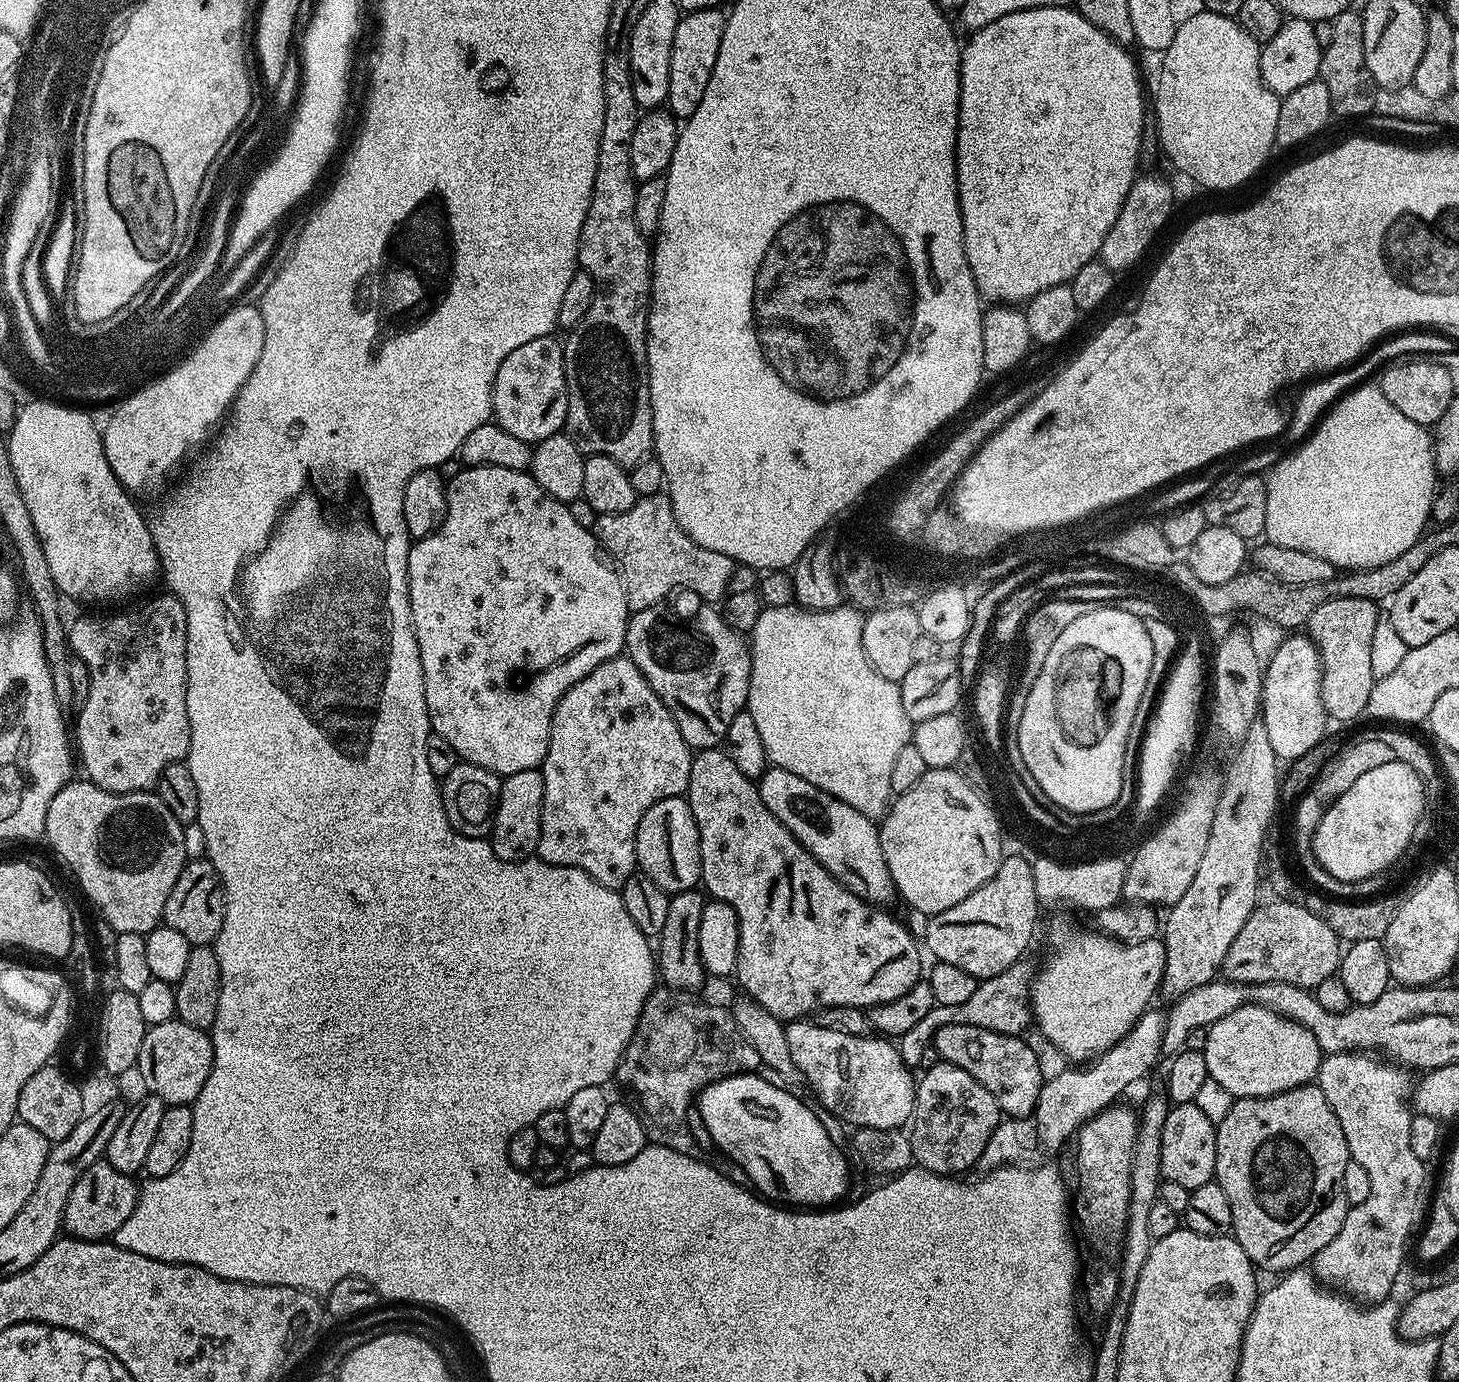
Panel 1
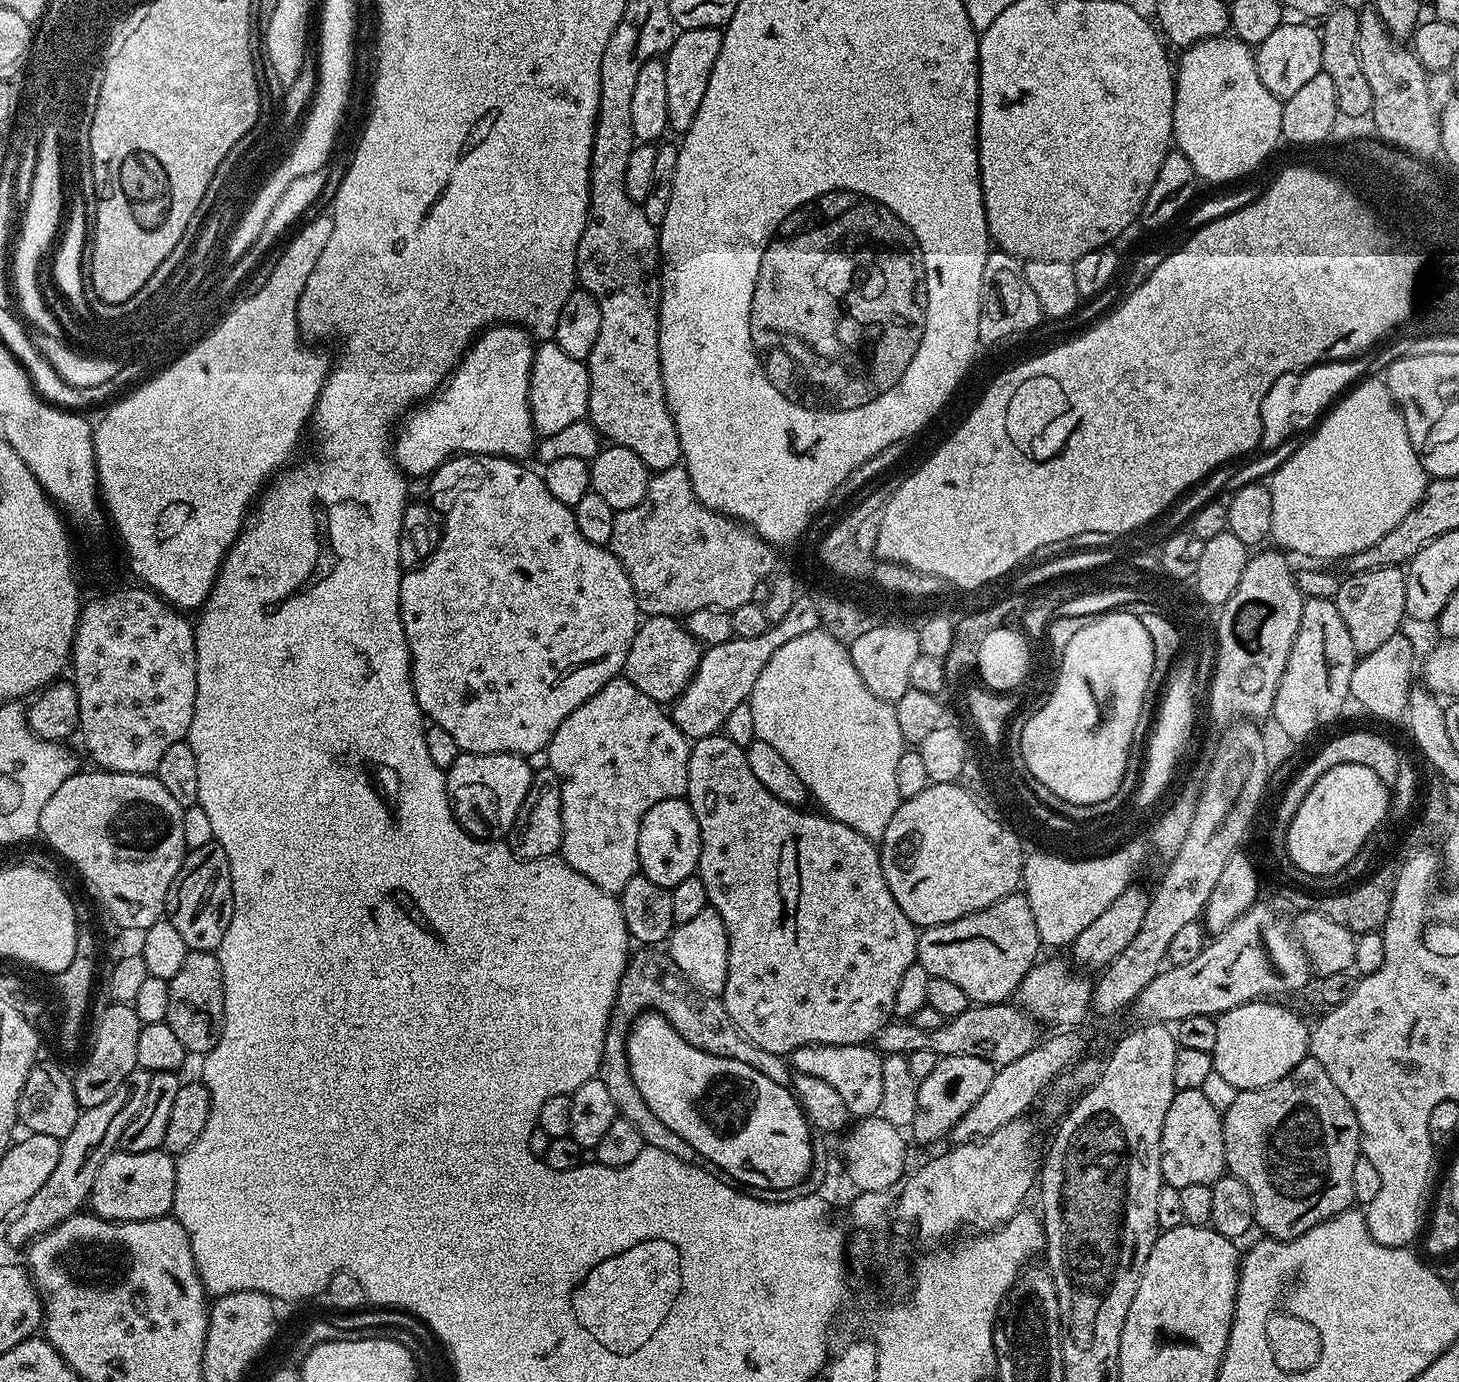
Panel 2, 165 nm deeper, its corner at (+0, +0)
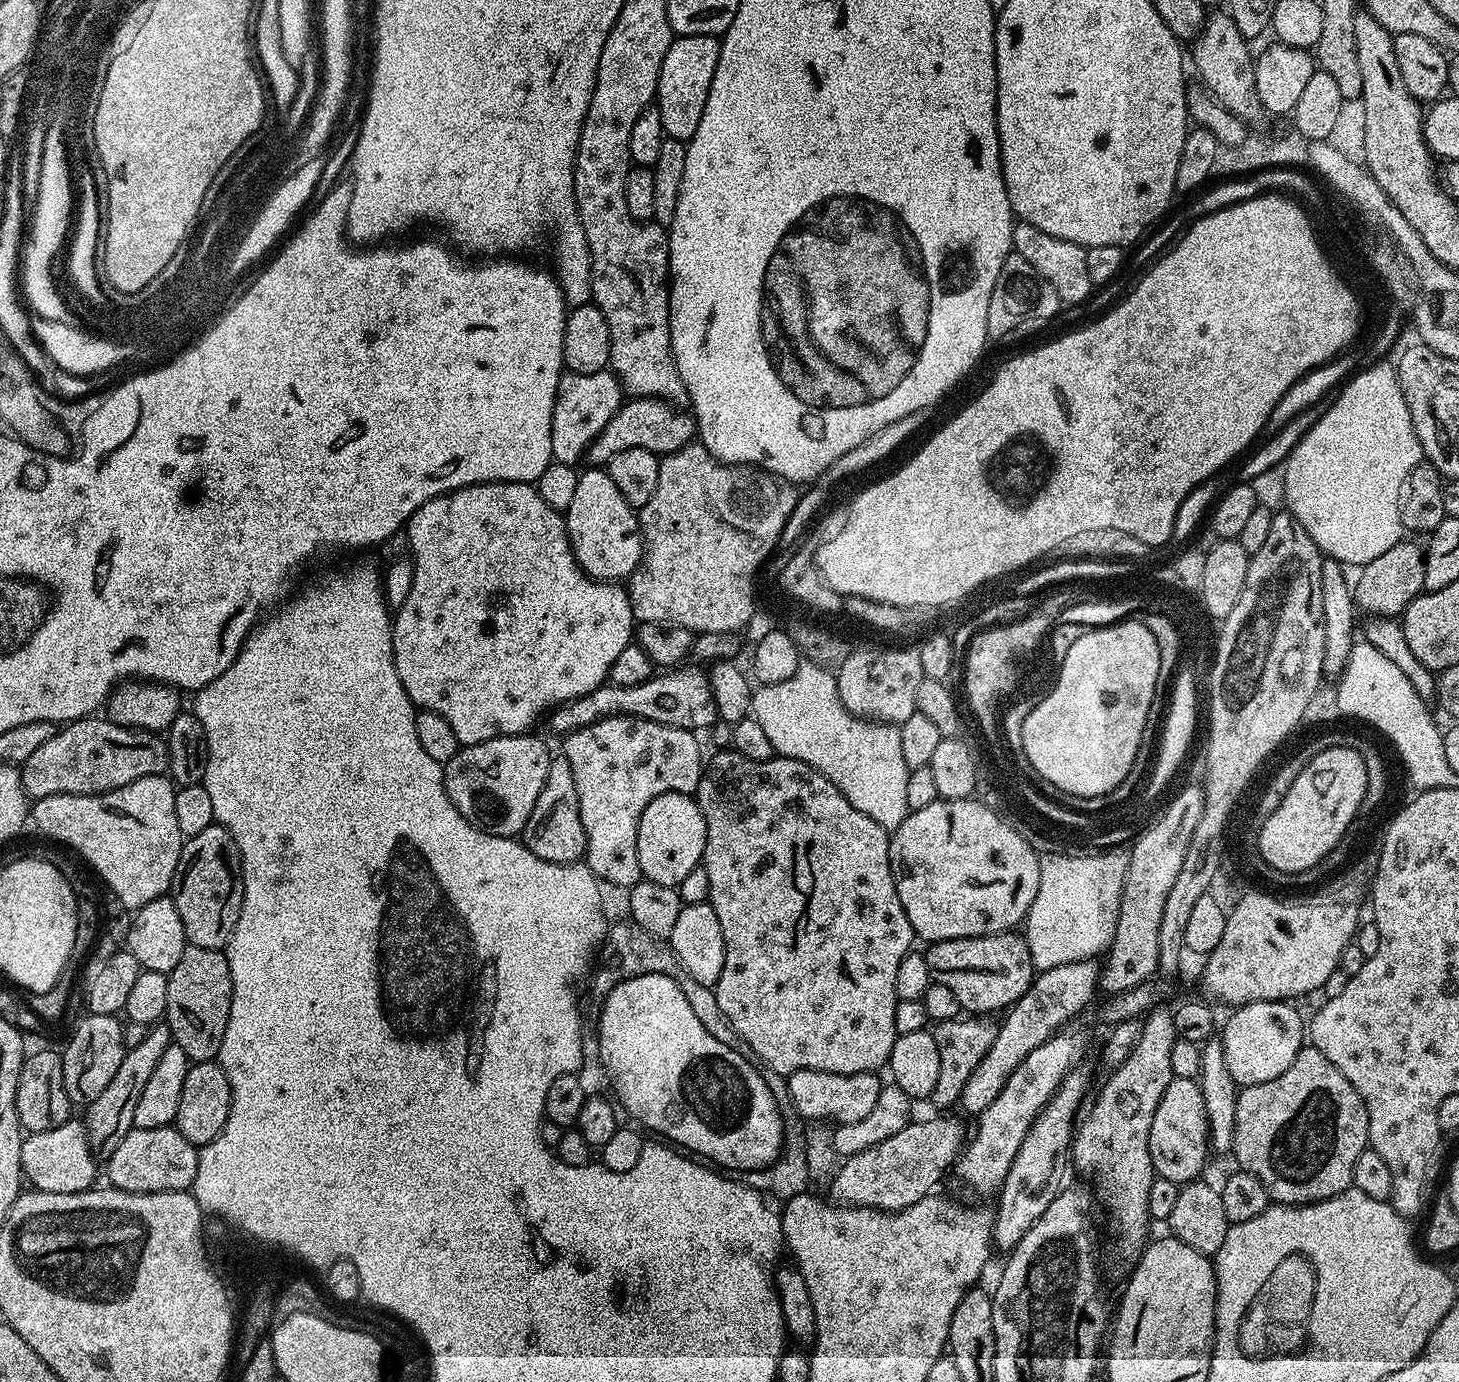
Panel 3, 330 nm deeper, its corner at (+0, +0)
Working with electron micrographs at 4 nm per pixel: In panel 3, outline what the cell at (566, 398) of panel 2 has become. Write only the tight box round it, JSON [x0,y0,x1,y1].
[550,370,622,465]

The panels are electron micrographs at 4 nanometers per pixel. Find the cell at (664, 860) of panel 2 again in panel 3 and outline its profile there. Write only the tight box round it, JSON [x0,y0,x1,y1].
[638,792,706,888]

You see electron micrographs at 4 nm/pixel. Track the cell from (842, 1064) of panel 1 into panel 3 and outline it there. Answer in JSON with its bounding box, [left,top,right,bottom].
[786,1070,882,1125]

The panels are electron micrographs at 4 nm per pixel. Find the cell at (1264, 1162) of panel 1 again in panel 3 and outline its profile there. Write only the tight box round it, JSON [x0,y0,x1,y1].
[1231,1047,1369,1205]

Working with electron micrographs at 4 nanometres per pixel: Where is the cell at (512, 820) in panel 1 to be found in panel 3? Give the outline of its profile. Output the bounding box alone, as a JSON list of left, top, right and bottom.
[522,754,586,864]

